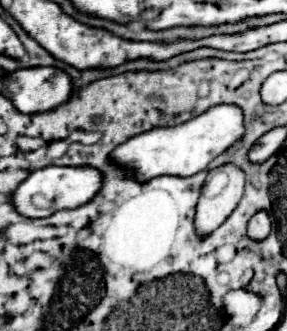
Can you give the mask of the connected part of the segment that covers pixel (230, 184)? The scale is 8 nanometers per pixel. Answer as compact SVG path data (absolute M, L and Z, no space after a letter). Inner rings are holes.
M224 164L208 172L196 206L194 228L198 238L210 236L238 206L244 192L244 172Z

